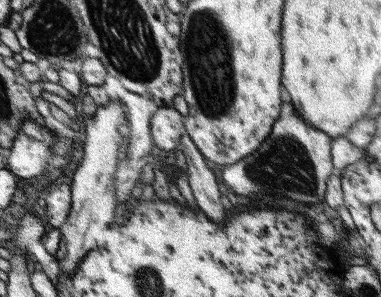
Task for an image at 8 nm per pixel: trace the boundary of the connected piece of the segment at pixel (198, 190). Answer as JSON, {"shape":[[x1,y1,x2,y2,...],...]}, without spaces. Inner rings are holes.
{"shape":[[184,134,181,137,178,149,183,151,187,161,186,178,189,180,197,206,200,210,209,216,209,220,216,221,217,224,226,222,228,212,223,205,221,192,217,188,217,178,205,164,205,158,200,149,191,142,191,137]]}

